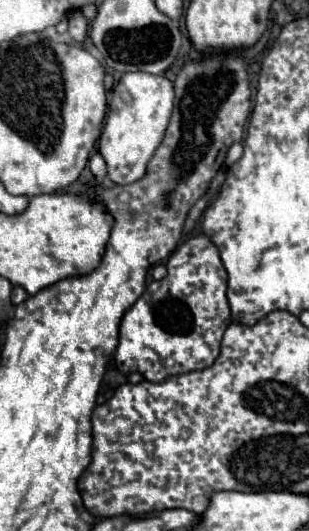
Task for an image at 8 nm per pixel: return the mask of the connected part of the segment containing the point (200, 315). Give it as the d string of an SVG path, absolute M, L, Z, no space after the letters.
M196 235L186 239L166 263L168 275L146 287L144 295L124 313L120 323L120 341L114 351L114 363L122 373L140 373L152 383L162 383L174 375L202 371L210 367L220 355L220 341L226 327L232 323L228 305L228 277L226 269L218 257L216 245L206 235Z

